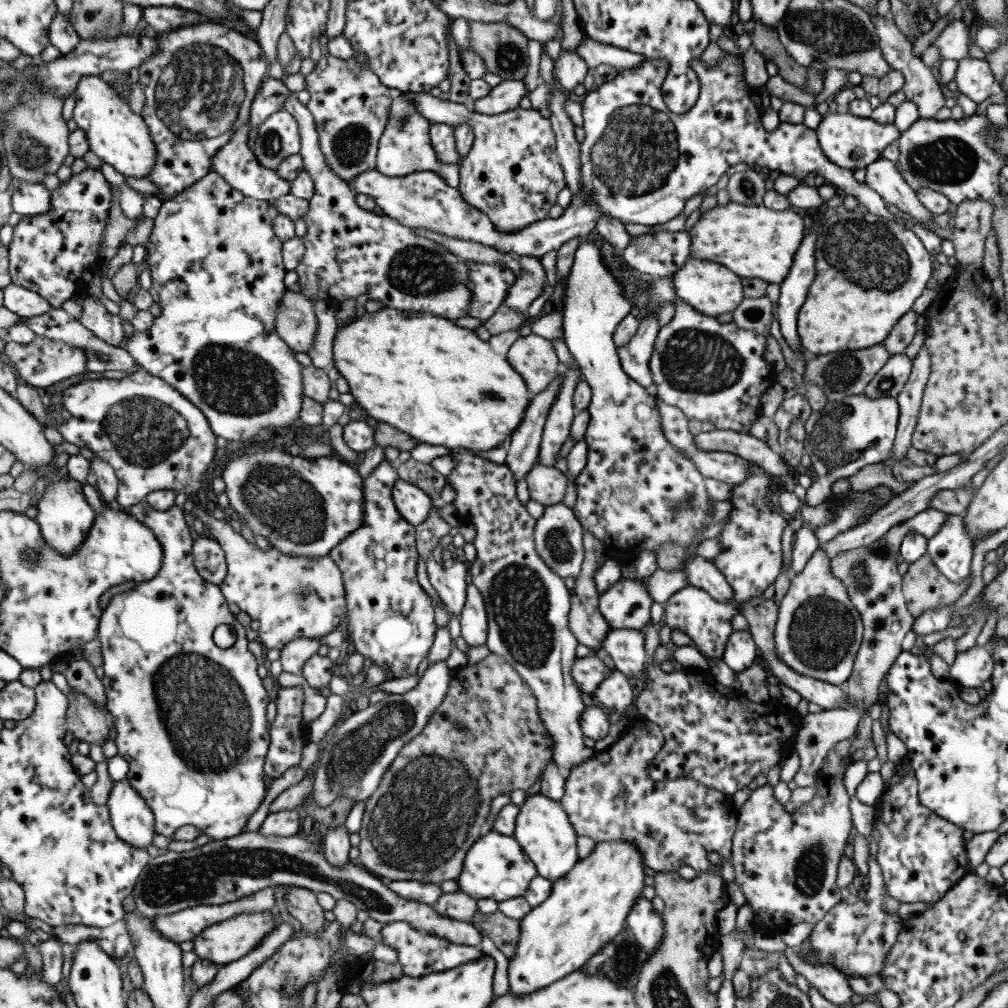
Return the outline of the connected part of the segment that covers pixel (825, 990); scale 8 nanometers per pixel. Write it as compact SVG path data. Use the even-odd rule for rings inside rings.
M787 946L783 955L787 963L799 975L803 976L808 983L811 983L817 992L828 1000L831 1004L840 1006L842 1004L850 1003L851 992L846 976L841 972L837 972L831 966L816 966L806 964L798 958L797 952L799 946Z

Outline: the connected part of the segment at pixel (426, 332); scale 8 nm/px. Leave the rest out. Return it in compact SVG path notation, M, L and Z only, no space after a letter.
M380 307L378 311L355 315L349 323L340 325L332 338L332 366L347 380L349 394L355 398L356 404L363 408L362 413L377 422L387 422L396 430L409 434L411 439L430 446L445 446L449 450L466 449L469 451L488 451L500 446L505 438L509 438L519 422L523 422L523 414L531 398L523 379L506 361L505 354L497 354L491 350L488 341L481 341L472 329L457 326L454 321L433 316L431 313L405 312L397 309Z

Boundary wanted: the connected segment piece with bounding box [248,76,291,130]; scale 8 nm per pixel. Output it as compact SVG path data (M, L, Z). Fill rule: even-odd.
M265 77L249 107L250 130L258 128L267 115L282 108L283 101L291 94L281 80Z

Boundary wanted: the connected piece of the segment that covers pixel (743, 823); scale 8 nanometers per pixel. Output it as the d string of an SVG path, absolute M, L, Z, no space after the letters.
M833 747L828 750L825 758L825 765L822 765L821 769L818 770L816 780L813 782L813 788L815 789L815 795L805 805L799 805L793 813L786 812L773 797L773 790L769 785L763 785L761 787L751 786L751 793L745 803L737 810L737 818L735 830L731 837L731 848L730 848L730 859L733 867L734 881L737 883L741 894L745 897L745 903L749 905L751 914L754 917L755 932L763 934L763 936L771 935L783 935L786 928L789 928L797 923L807 923L811 927L819 920L823 919L825 913L830 909L833 909L838 903L842 902L840 899L840 892L836 885L836 868L838 867L839 859L844 855L843 848L845 848L845 840L849 836L849 830L851 830L852 820L850 810L848 809L849 795L845 790L844 784L842 783L843 767L839 764L839 760L847 759L850 762L853 760L850 756L841 757L833 753Z

